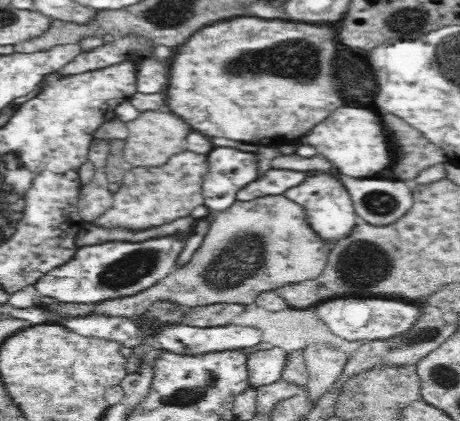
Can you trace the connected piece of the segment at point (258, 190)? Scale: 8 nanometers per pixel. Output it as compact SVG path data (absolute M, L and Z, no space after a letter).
M271 169L263 179L257 179L249 183L247 187L239 189L237 199L239 201L253 201L257 197L265 195L281 195L287 189L299 186L299 183L305 179L305 173L301 171L285 171L285 169Z

